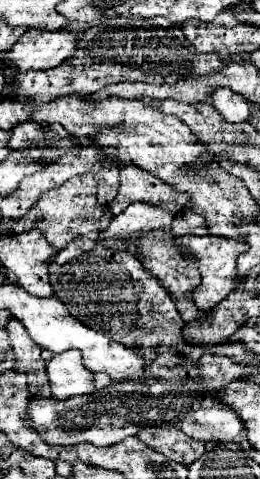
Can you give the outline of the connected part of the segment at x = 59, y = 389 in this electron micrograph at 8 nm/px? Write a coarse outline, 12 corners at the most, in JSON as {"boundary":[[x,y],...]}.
{"boundary":[[79,351],[47,363],[53,399],[93,395],[95,375]]}

